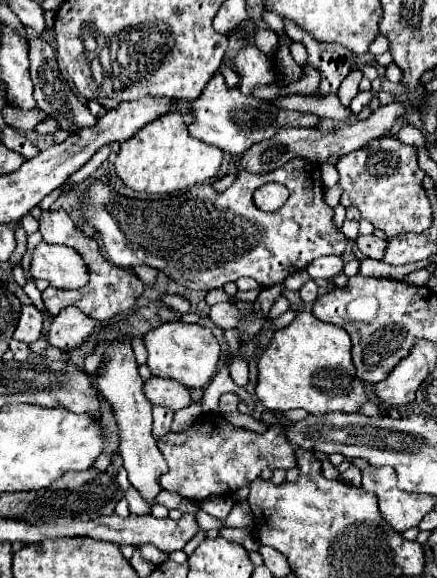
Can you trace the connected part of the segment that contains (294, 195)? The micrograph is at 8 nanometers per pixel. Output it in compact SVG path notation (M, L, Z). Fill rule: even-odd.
M293 159L293 161L289 161L287 165L283 165L283 167L275 169L275 171L271 171L271 173L263 173L263 175L253 175L253 173L241 169L241 171L237 173L235 183L233 183L227 191L223 191L223 193L217 193L209 183L203 183L203 185L195 185L193 189L185 191L183 195L171 195L171 197L167 197L167 199L155 199L155 201L129 199L129 197L117 193L113 187L105 185L103 181L95 179L95 181L89 185L89 189L85 191L85 195L83 195L83 203L81 203L79 211L81 211L83 223L91 225L91 227L97 231L97 235L99 235L101 241L103 241L103 247L105 247L105 253L107 253L109 261L115 263L117 267L133 269L133 267L137 267L137 265L145 265L145 263L149 263L149 257L151 257L151 267L155 267L155 269L159 269L159 271L165 271L165 273L167 273L175 283L179 283L179 285L183 285L183 287L187 287L187 289L211 291L211 289L215 289L215 287L223 287L227 281L237 281L237 279L241 279L241 277L253 277L261 287L271 287L271 285L275 285L275 283L283 283L285 277L291 275L293 271L297 271L297 269L305 269L313 259L323 257L323 255L341 255L343 249L345 249L347 239L345 239L345 235L343 235L343 233L333 225L333 209L325 205L325 201L323 201L323 185L321 185L321 191L319 191L319 185L321 185L319 165L313 165L313 163L307 161L307 159ZM269 181L283 183L283 185L289 189L289 201L281 207L281 211L275 211L275 213L259 211L259 209L255 207L255 203L253 203L253 191L255 191L257 187L269 183Z

